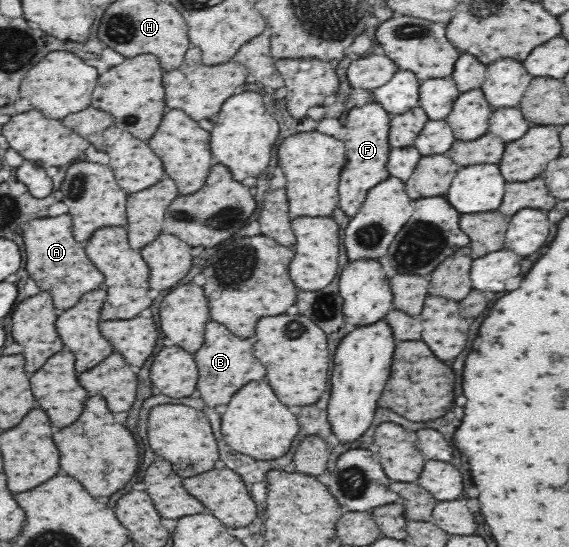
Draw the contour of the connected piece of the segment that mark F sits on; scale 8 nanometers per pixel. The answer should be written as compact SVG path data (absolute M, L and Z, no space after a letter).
M366 104L362 108L352 108L348 112L346 164L340 174L340 208L350 216L358 214L368 190L388 178L388 172L384 166L388 162L388 152L390 152L390 144L388 144L390 120L391 115L380 104Z

